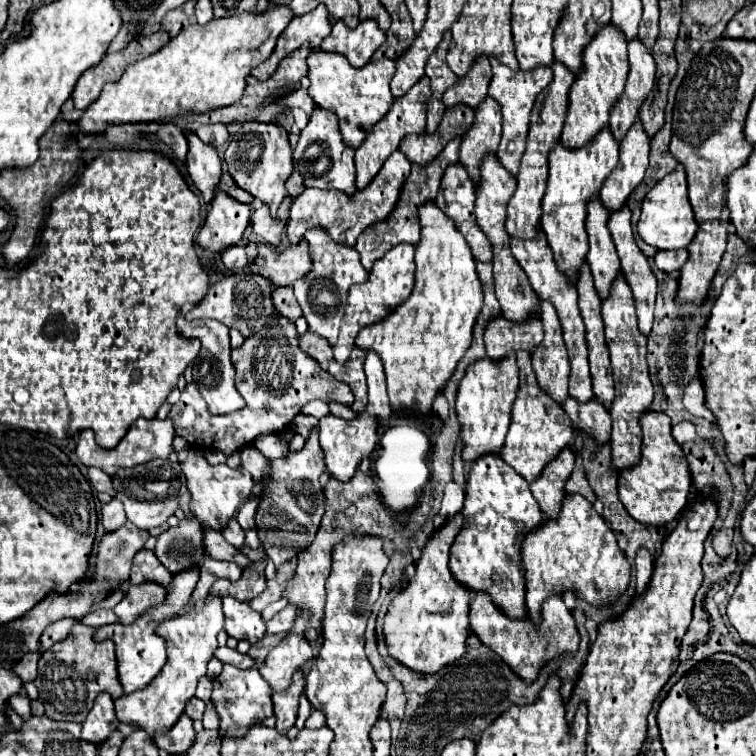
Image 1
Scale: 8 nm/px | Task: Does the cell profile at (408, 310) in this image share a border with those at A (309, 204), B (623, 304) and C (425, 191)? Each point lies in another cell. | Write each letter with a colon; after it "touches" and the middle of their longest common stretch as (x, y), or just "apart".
A: apart
B: apart
C: touches (418, 219)

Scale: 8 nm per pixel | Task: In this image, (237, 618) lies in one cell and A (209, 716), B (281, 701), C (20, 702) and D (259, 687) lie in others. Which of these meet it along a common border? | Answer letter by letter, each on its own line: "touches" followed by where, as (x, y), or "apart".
A: apart
B: apart
C: apart
D: apart

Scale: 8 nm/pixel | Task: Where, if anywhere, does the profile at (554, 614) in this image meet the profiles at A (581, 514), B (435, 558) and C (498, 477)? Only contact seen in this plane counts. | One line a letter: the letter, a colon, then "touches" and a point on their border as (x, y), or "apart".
A: touches (541, 606)
B: touches (468, 610)
C: touches (498, 605)

